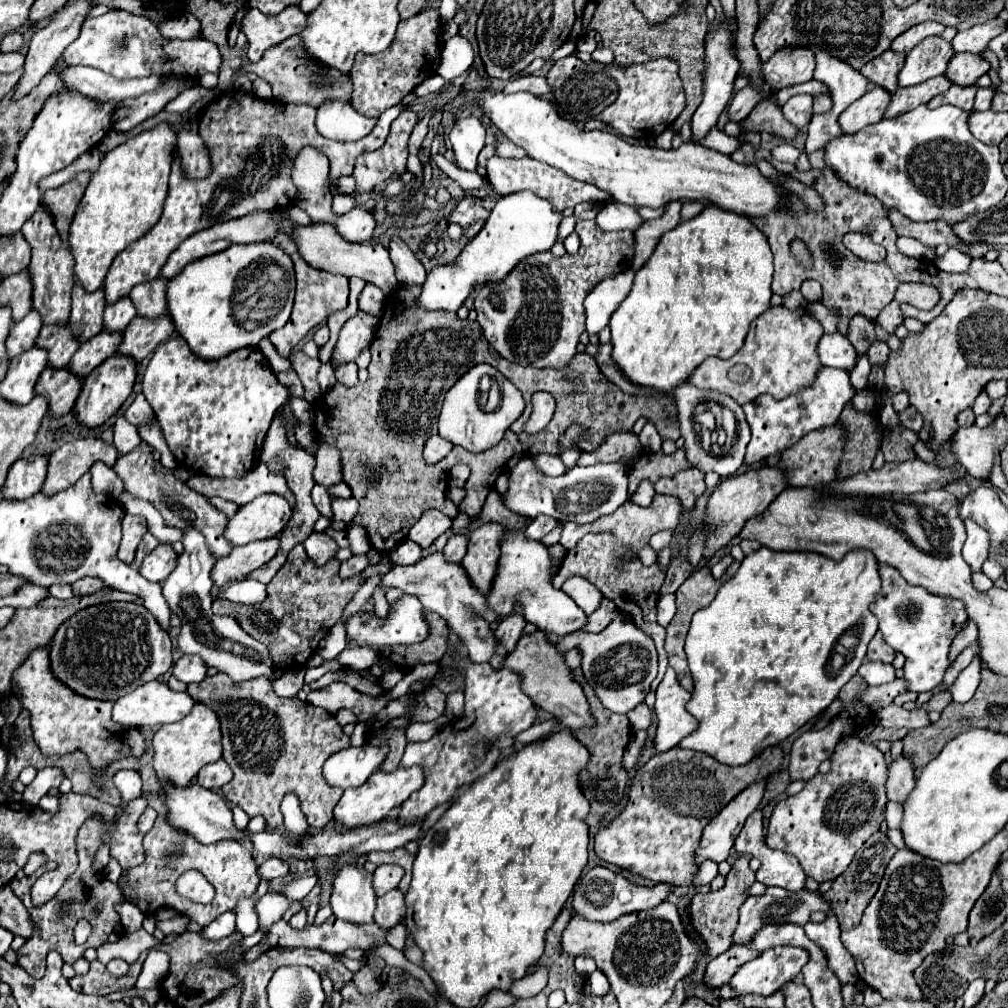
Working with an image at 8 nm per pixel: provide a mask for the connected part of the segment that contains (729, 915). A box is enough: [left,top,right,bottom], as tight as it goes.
[689,855,755,957]

